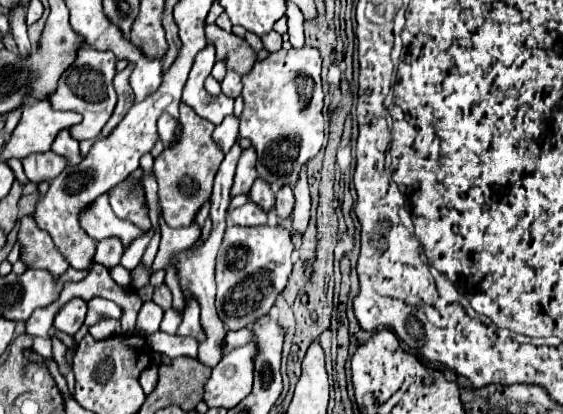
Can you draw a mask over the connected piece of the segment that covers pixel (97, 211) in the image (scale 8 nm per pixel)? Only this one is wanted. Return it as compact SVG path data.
M108 194L100 196L100 200L96 200L96 204L92 204L92 208L88 212L84 212L84 220L80 220L80 222L84 224L84 230L92 238L96 238L96 240L118 238L124 248L128 248L128 244L132 240L136 240L138 236L146 234L132 222L118 218L112 212L112 208L108 208Z

